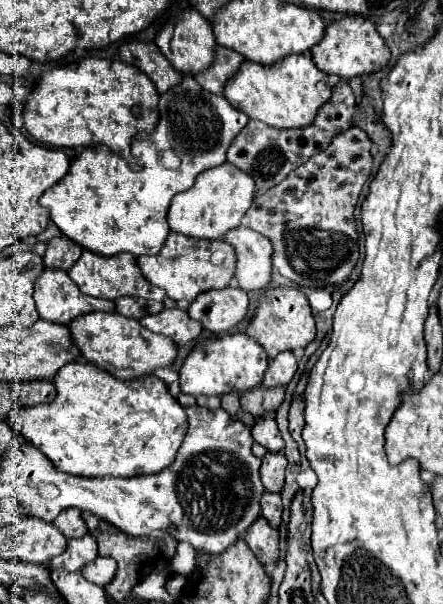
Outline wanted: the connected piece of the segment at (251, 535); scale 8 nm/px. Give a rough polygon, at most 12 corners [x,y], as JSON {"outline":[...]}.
{"outline":[[263,516],[245,542],[261,564],[279,560],[279,532]]}

